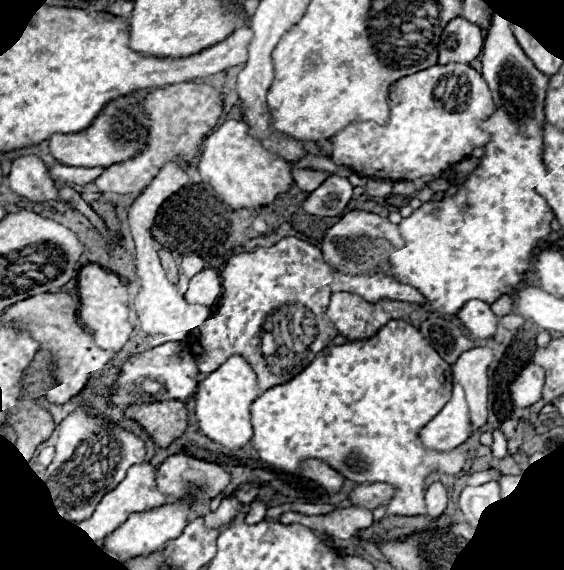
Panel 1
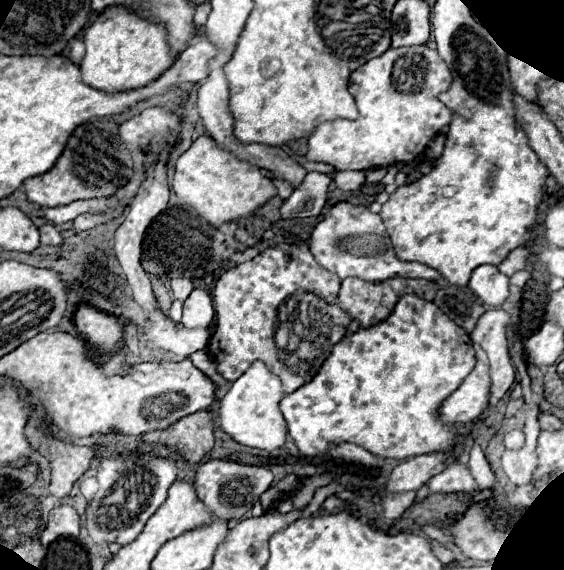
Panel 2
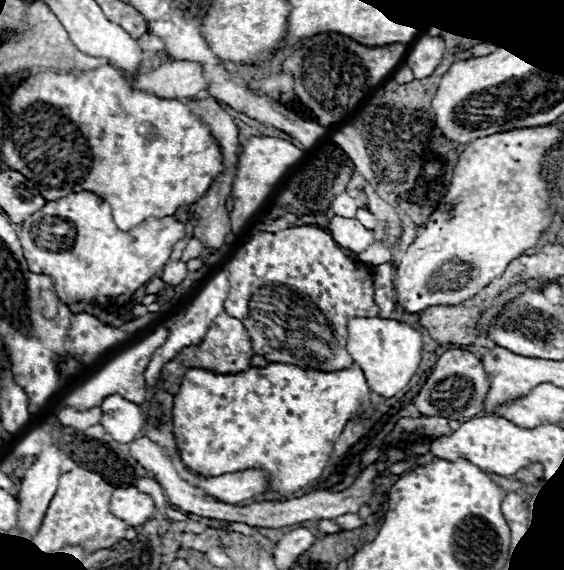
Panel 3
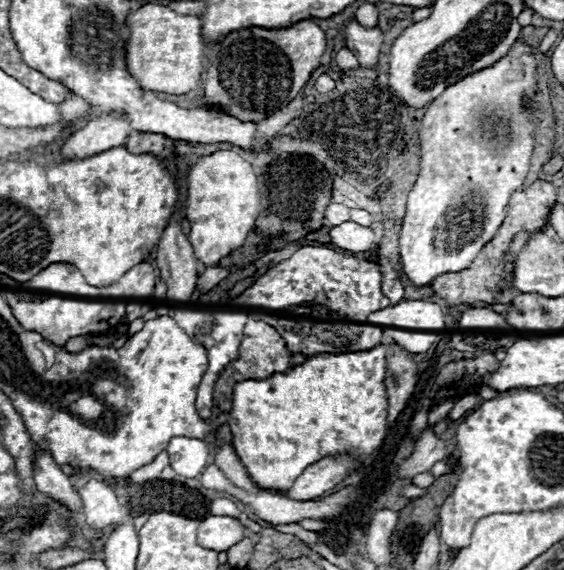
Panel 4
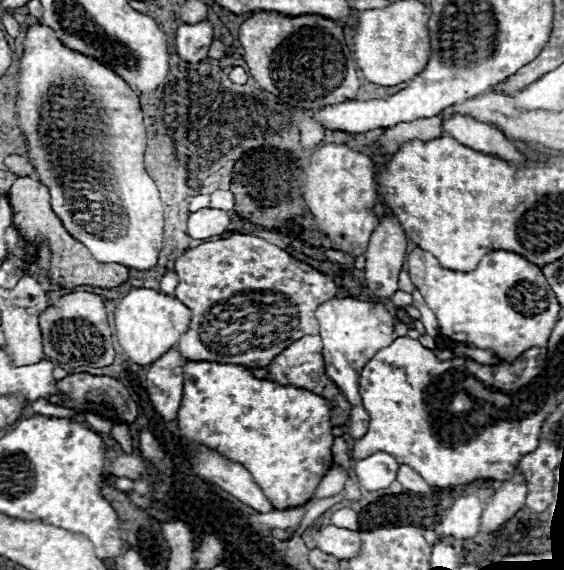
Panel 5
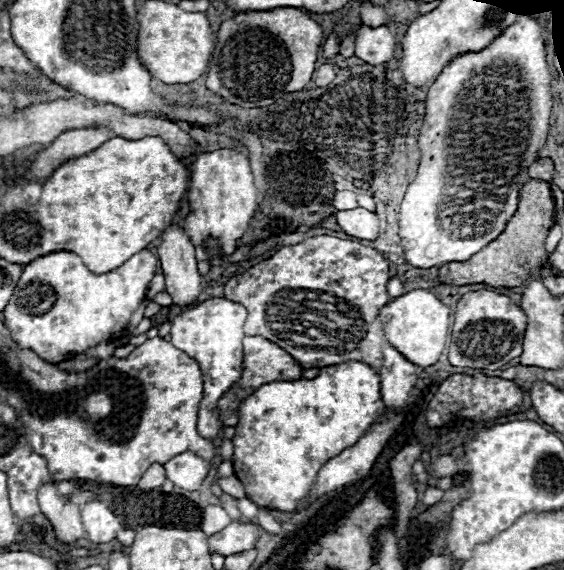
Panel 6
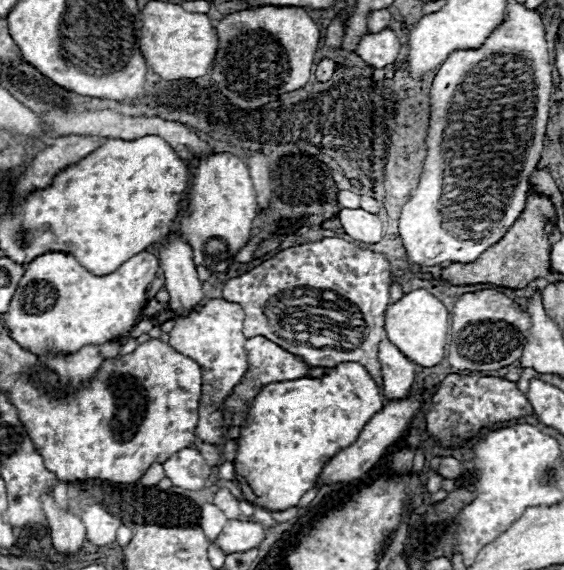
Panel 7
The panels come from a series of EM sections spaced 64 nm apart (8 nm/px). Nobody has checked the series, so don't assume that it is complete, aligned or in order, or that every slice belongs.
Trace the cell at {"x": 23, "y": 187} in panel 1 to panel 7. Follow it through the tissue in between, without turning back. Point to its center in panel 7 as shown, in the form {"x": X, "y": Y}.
{"x": 380, "y": 50}

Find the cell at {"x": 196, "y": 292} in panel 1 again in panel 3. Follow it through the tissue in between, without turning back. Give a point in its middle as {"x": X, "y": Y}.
{"x": 348, "y": 233}

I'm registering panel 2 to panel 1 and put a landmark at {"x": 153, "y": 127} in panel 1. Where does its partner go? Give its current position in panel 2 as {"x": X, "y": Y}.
{"x": 121, "y": 156}

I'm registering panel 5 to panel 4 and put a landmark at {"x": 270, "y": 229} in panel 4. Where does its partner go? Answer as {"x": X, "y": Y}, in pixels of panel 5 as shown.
{"x": 292, "y": 214}

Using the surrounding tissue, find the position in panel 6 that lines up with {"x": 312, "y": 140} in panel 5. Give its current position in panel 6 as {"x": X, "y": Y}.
{"x": 251, "y": 140}

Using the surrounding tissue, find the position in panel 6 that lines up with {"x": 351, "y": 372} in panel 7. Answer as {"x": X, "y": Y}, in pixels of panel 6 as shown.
{"x": 351, "y": 372}

